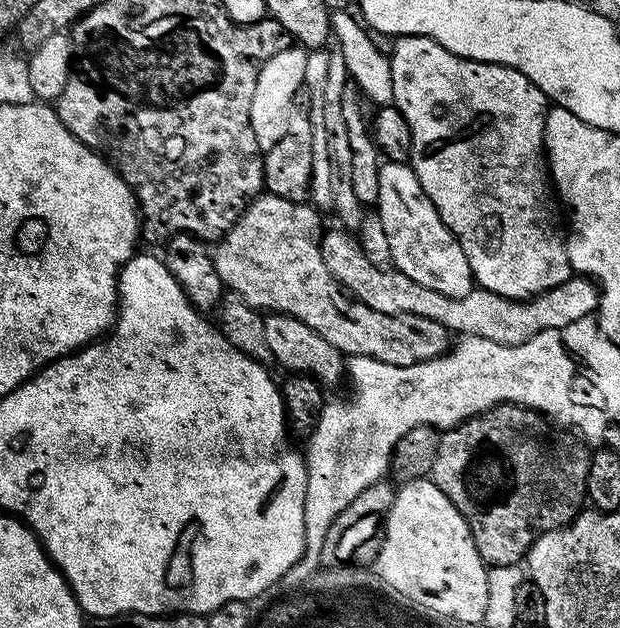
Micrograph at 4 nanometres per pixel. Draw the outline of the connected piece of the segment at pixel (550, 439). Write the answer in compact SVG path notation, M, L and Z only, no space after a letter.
M498 403L480 415L466 419L458 427L440 432L441 440L431 476L433 484L447 496L451 505L455 505L455 509L459 509L463 521L467 521L479 557L489 567L520 564L538 537L566 527L586 506L590 448L585 448L576 434L568 435L565 432L568 430L549 427L548 422L550 420L533 407Z

